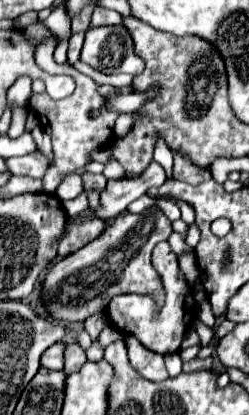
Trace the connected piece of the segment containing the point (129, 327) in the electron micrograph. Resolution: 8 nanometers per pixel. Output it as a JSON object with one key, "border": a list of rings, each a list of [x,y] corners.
{"border":[[[158,243],[153,249],[151,260],[154,263],[154,269],[162,277],[162,283],[164,283],[164,289],[166,289],[166,303],[164,303],[162,311],[152,313],[154,311],[154,301],[150,297],[118,295],[108,303],[108,321],[118,331],[134,335],[150,351],[160,353],[160,355],[170,355],[170,353],[176,353],[180,349],[182,339],[184,339],[190,323],[194,321],[194,317],[198,313],[198,307],[194,307],[196,303],[188,303],[190,289],[188,289],[188,283],[186,283],[182,271],[178,269],[178,259],[176,259],[174,251],[170,249],[170,245],[168,243]]]}

